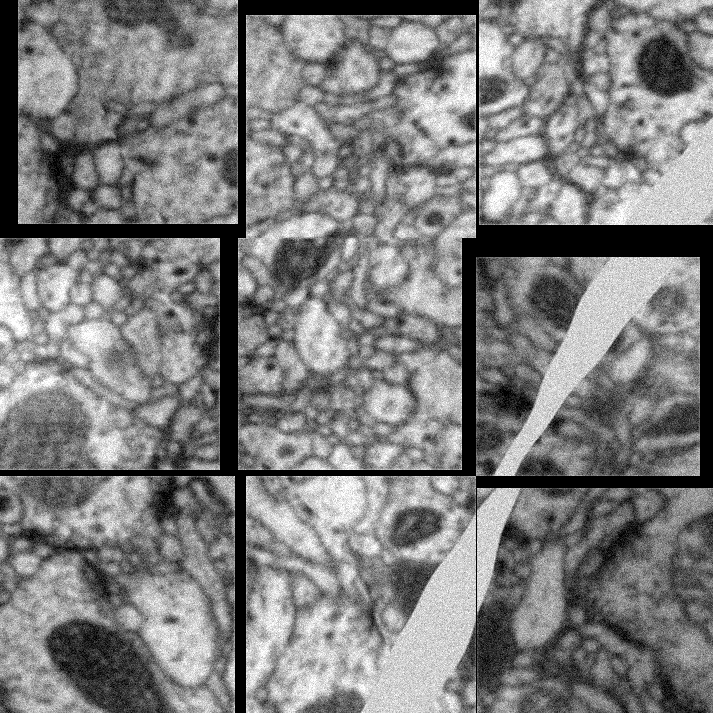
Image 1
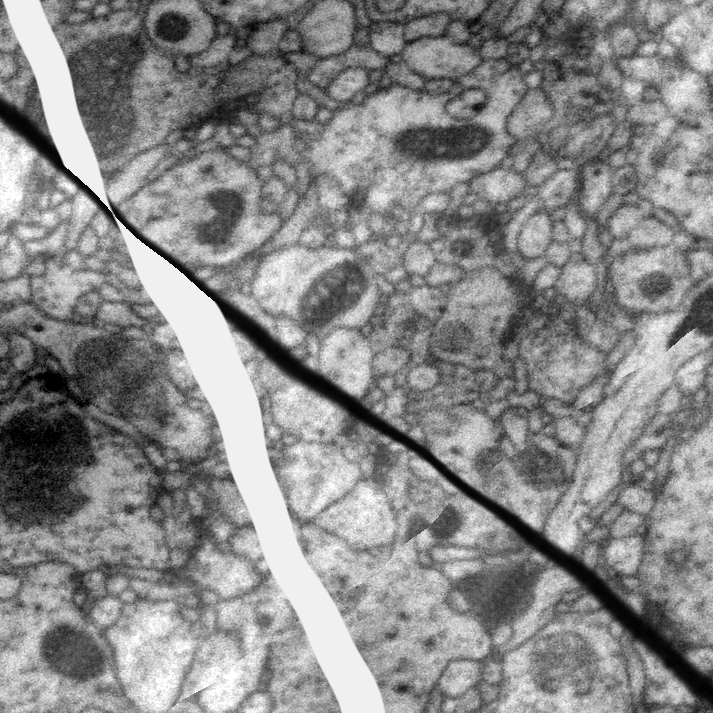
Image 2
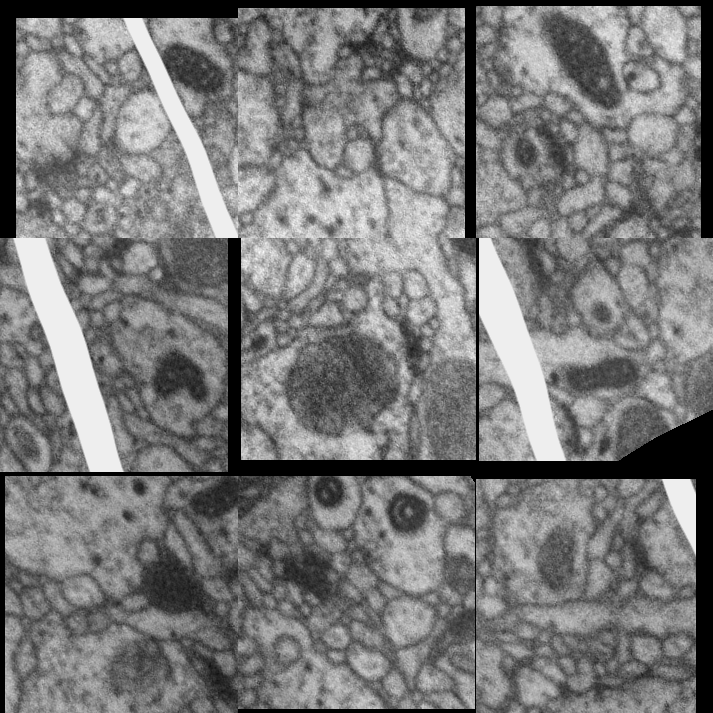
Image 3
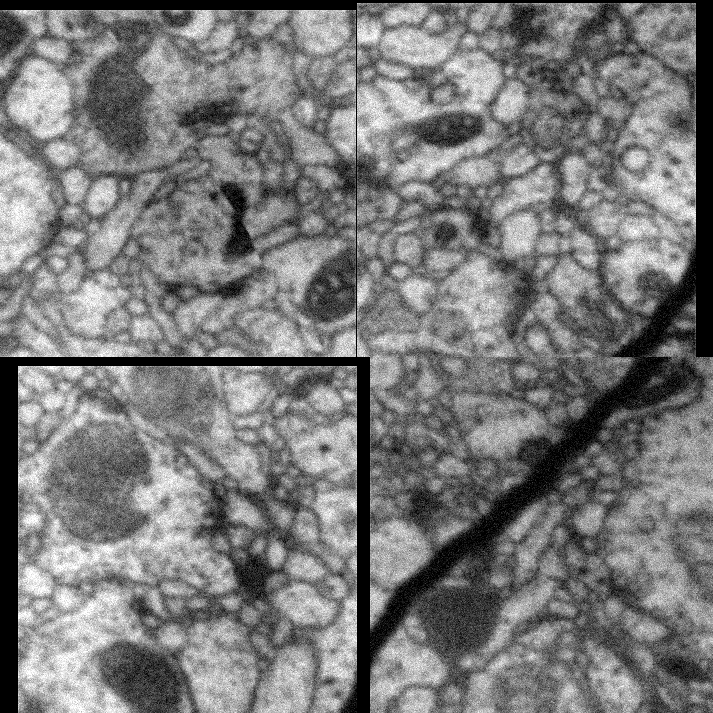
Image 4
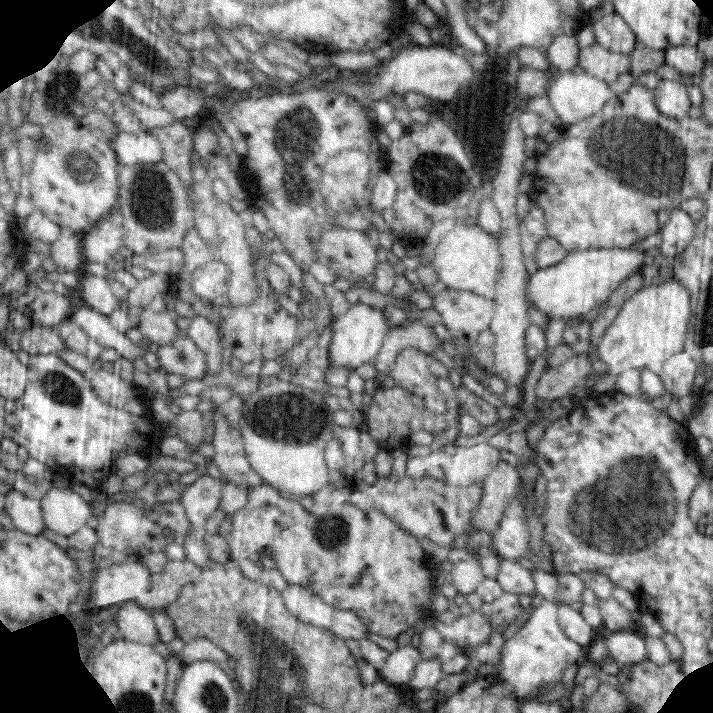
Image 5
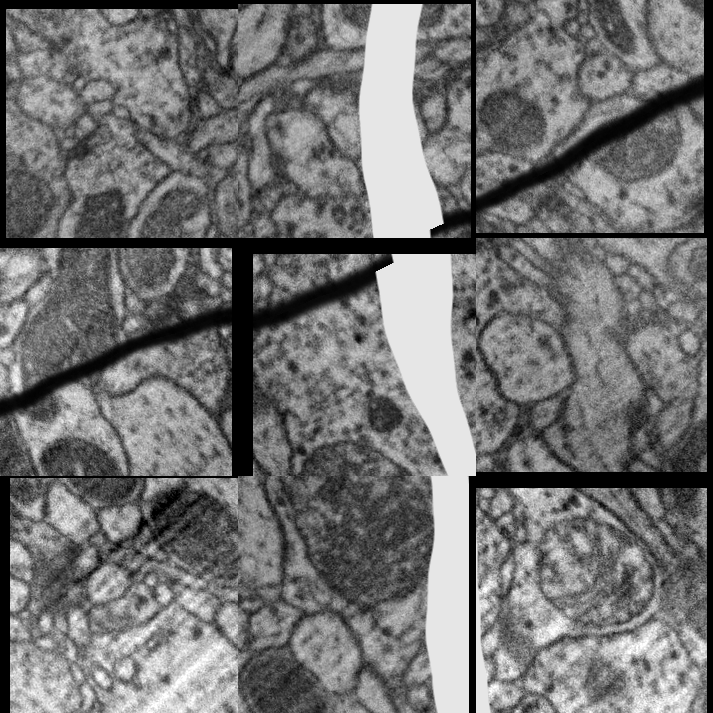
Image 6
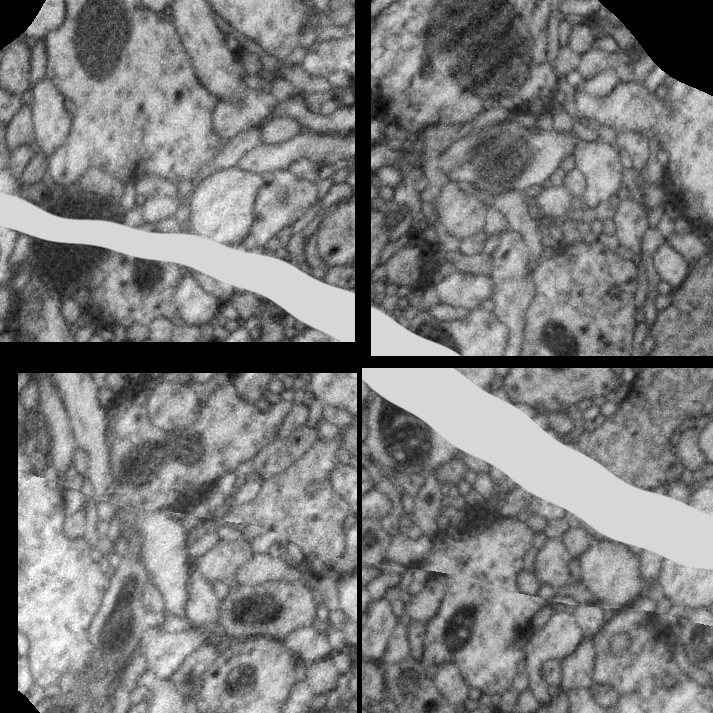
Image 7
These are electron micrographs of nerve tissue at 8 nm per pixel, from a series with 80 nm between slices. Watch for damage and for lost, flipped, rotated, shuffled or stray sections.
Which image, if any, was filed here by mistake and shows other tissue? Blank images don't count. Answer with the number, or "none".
6

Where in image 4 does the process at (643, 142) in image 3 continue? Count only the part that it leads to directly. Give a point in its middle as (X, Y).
(511, 102)

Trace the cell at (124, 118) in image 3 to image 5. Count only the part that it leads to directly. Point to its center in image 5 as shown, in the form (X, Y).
(358, 332)

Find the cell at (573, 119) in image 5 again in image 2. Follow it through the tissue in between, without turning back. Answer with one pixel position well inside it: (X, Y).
(459, 677)

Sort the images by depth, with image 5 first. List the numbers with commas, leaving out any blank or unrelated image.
5, 1, 7, 4, 2, 3

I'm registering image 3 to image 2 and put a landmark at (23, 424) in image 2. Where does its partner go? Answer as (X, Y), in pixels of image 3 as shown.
(369, 346)

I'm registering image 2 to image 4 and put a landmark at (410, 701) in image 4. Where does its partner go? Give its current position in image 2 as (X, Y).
(450, 675)

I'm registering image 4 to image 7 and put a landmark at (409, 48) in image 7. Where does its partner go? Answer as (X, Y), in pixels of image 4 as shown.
(154, 533)

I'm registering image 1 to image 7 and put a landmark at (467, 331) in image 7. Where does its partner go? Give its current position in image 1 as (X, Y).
(261, 249)

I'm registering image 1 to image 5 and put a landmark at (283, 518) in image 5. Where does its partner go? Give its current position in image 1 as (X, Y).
(261, 203)

